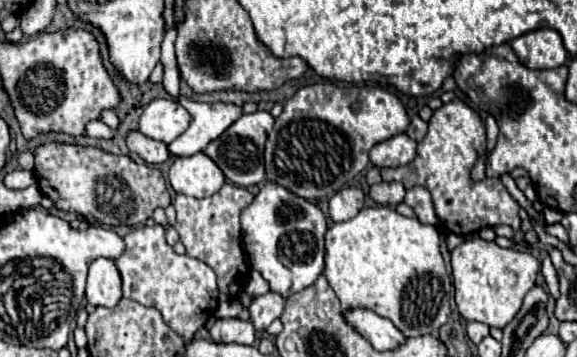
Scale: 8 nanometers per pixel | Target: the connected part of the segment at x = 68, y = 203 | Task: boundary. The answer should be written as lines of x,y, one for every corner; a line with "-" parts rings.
44,144
36,150
34,176
44,196
64,212
82,214
90,224
134,226
152,218
156,208
170,204
166,180
158,168
140,164
130,156
104,154
98,148
72,144

